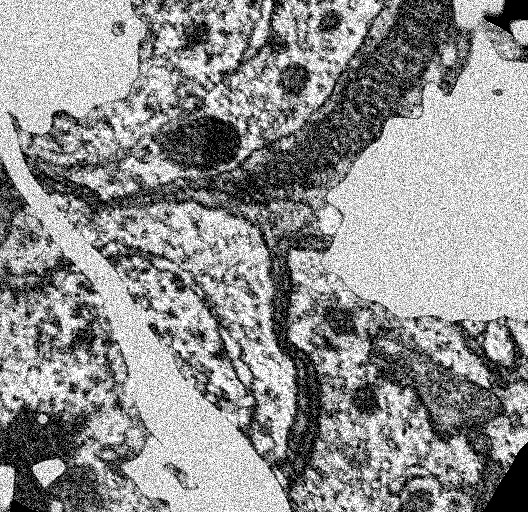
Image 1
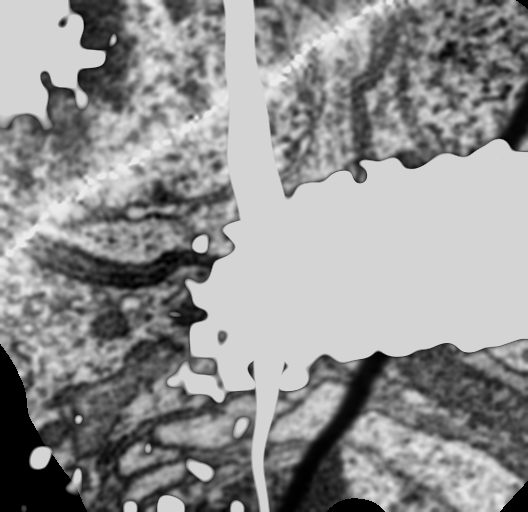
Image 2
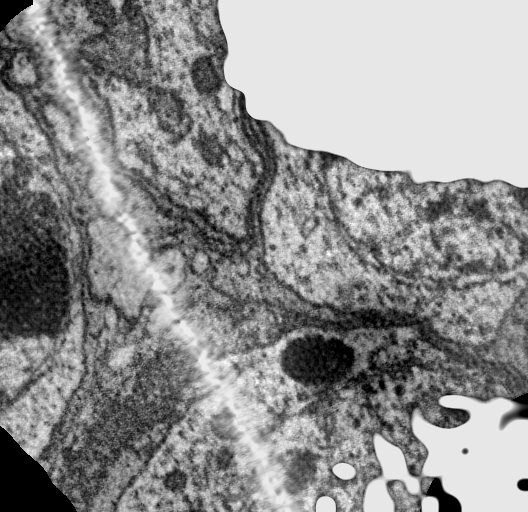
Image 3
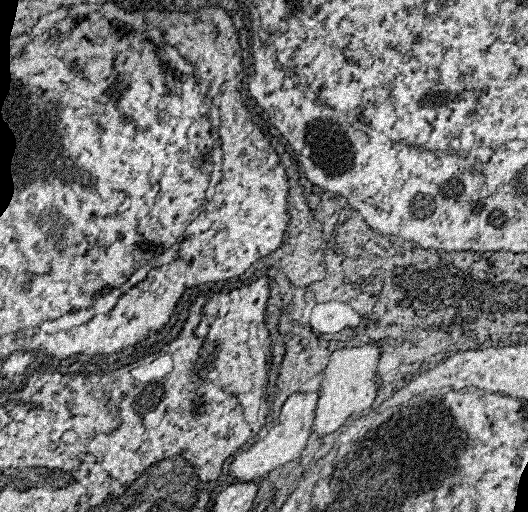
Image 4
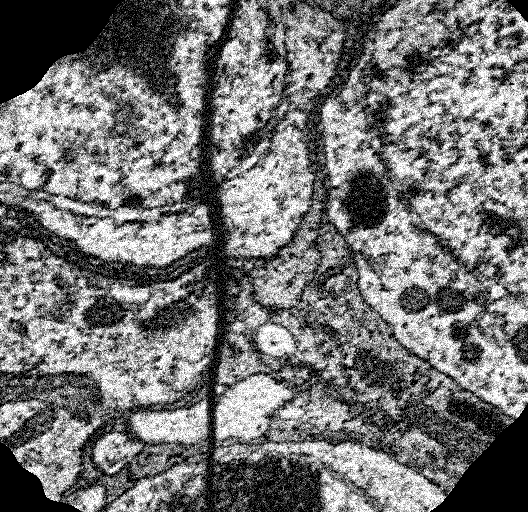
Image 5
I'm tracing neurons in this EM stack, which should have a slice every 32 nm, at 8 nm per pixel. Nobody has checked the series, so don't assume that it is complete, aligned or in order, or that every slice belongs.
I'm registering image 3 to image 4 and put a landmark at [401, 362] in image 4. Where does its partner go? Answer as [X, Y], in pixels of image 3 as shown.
[105, 322]

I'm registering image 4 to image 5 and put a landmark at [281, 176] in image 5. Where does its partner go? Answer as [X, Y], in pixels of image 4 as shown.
[253, 170]

